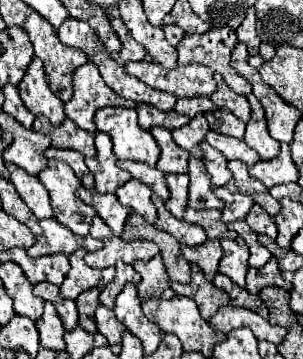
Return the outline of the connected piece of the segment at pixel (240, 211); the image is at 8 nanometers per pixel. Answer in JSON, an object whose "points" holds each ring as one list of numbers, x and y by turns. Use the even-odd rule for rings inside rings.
{"points":[[228,182,226,186,214,188,214,194,224,202,224,208,222,208,222,222,224,224,234,222,234,220,242,220,254,204,252,198,240,194,232,182]]}

